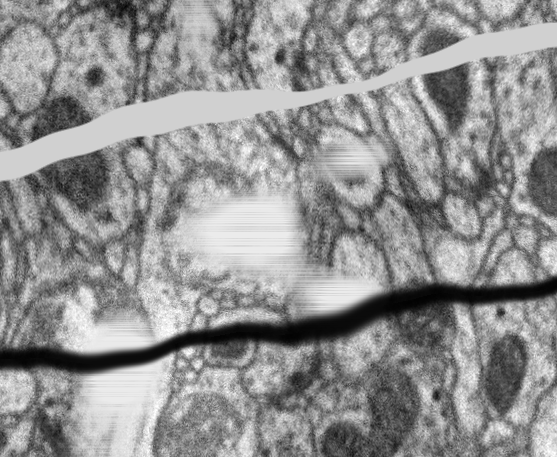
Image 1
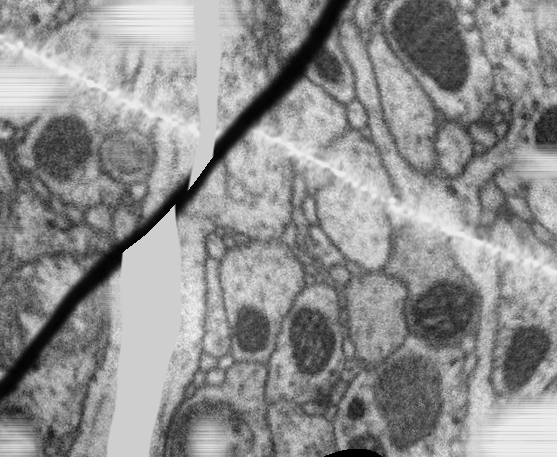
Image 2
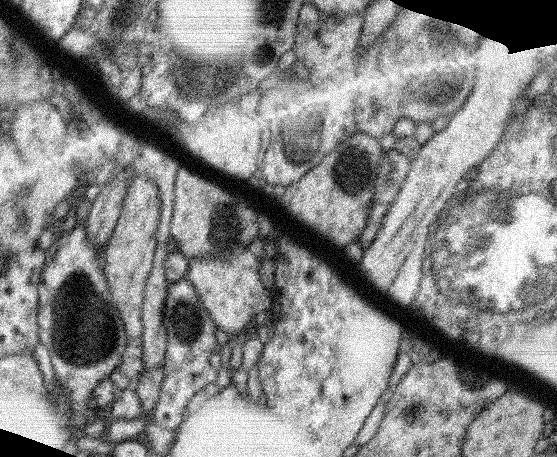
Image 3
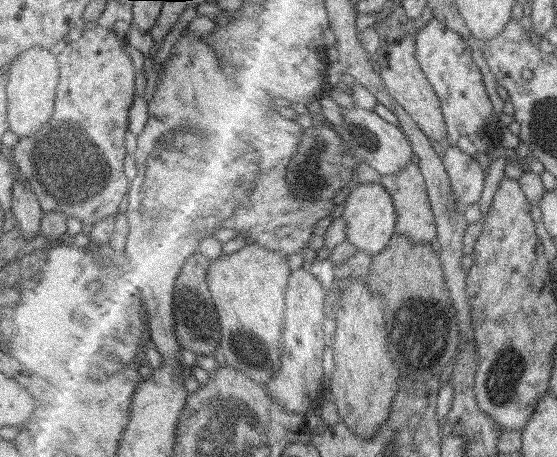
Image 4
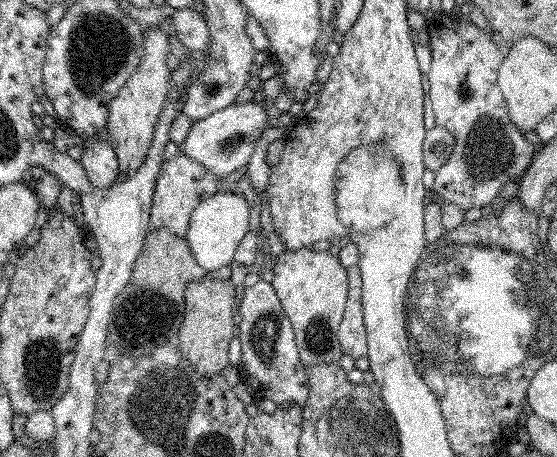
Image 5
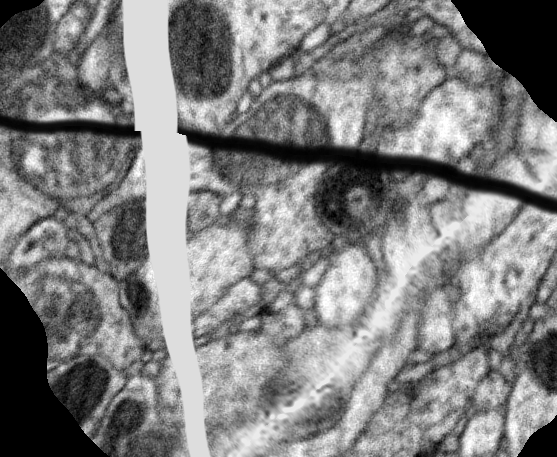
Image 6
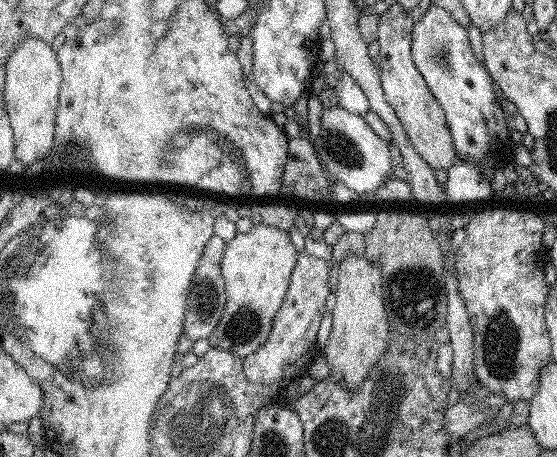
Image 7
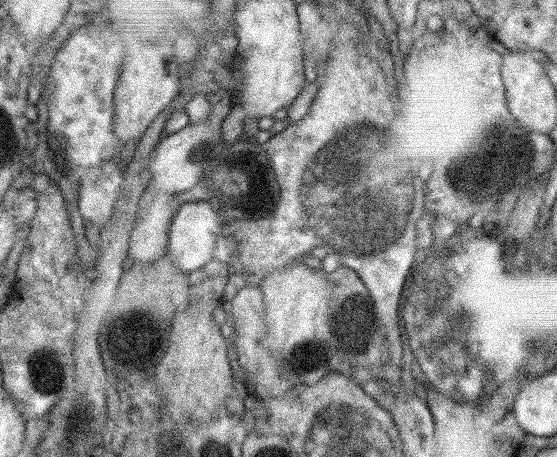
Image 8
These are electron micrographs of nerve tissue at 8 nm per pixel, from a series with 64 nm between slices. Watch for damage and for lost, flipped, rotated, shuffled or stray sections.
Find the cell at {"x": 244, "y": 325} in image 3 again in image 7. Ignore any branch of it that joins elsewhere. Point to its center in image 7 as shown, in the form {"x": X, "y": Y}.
{"x": 349, "y": 150}

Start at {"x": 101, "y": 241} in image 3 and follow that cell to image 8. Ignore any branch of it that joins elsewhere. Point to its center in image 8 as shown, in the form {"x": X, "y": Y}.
{"x": 96, "y": 202}

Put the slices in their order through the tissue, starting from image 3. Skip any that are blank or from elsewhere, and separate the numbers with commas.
3, 2, 5, 1, 7, 4, 8, 6

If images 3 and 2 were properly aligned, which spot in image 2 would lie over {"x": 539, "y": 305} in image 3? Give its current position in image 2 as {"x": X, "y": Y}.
{"x": 12, "y": 273}

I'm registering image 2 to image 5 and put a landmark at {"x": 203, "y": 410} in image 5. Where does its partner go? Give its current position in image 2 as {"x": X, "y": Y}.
{"x": 375, "y": 411}

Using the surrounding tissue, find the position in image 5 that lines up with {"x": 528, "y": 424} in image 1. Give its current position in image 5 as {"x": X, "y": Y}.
{"x": 12, "y": 419}

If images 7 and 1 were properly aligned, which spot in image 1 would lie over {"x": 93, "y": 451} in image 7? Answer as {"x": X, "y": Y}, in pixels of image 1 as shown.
{"x": 92, "y": 444}

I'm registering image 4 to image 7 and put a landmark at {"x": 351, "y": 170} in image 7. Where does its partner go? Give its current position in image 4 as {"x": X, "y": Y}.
{"x": 369, "y": 152}

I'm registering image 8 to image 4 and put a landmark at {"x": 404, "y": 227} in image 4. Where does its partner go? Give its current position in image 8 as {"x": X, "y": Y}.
{"x": 162, "y": 244}

